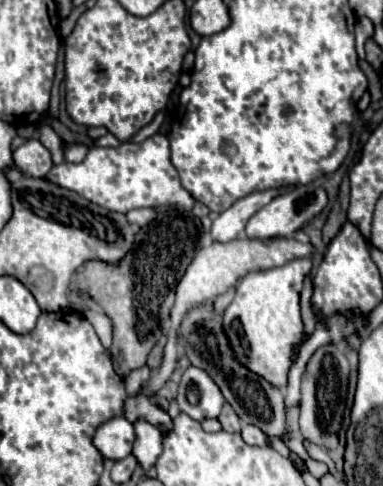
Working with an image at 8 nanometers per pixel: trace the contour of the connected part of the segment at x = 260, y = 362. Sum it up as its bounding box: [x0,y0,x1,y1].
[225,258,311,386]

